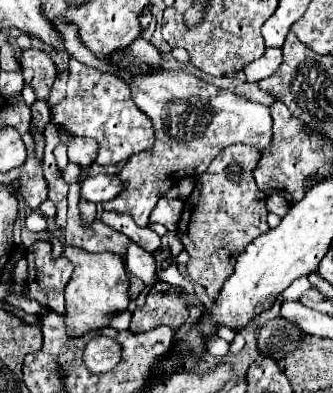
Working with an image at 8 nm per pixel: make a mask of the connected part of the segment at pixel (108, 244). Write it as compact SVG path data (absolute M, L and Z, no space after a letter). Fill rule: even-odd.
M72 183L68 191L68 217L66 217L64 245L74 245L90 253L102 253L102 247L106 247L106 251L112 253L126 251L128 237L116 233L116 229L104 225L102 221L94 221L90 227L82 227L78 201L80 201L78 183Z

